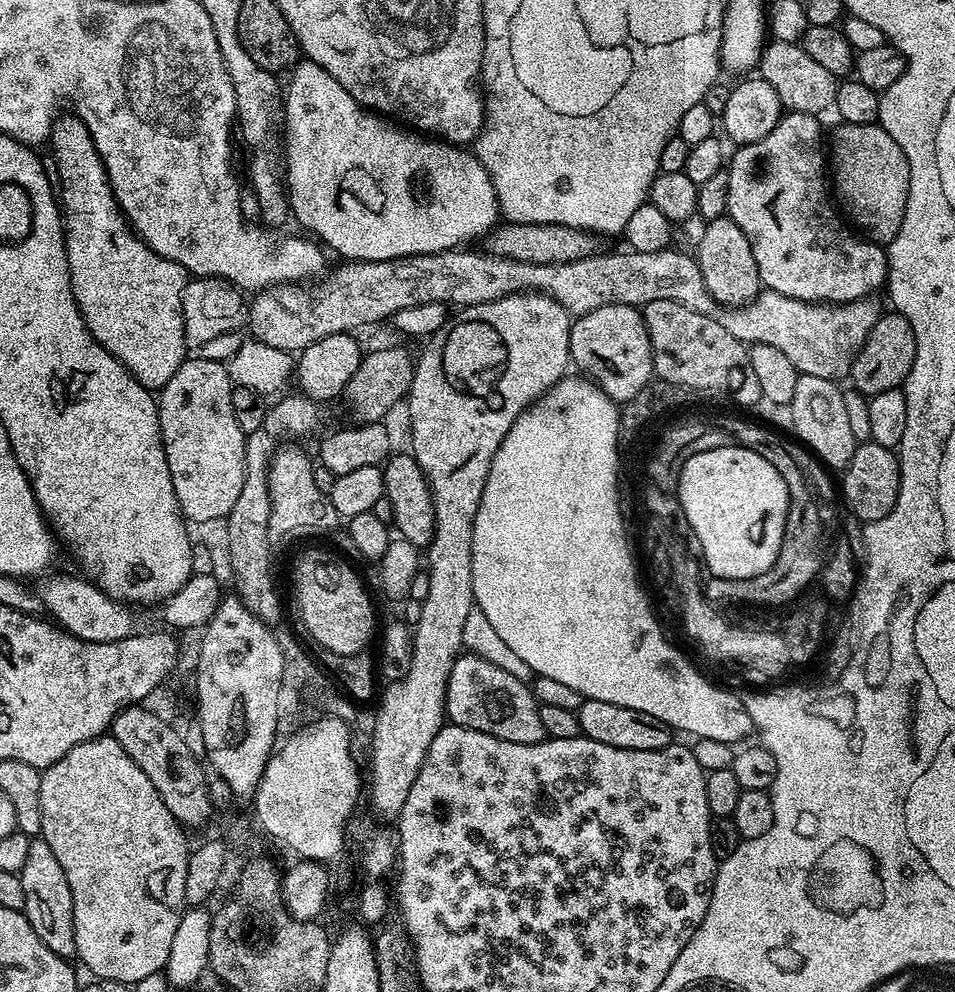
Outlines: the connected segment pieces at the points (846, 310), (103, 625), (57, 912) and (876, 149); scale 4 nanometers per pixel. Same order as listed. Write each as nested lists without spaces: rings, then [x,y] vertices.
[[[761,290],[755,300],[743,306],[724,306],[718,319],[722,327],[745,345],[773,344],[794,362],[797,373],[839,381],[852,370],[852,357],[876,325],[878,309],[871,299],[849,304],[809,304],[777,292]]]
[[[45,575],[39,581],[41,584],[38,585],[38,591],[47,615],[52,615],[51,619],[71,636],[95,644],[109,644],[118,642],[137,631],[137,609],[133,605],[110,598],[97,584],[83,575],[80,575],[81,577],[52,575]]]
[[[33,838],[30,851],[26,857],[26,866],[20,871],[22,891],[26,894],[23,914],[34,926],[34,934],[54,950],[54,954],[65,958],[76,956],[74,942],[74,898],[70,898],[70,882],[66,882],[66,873],[62,870],[58,858],[54,858],[54,850],[46,846],[42,838]]]
[[[840,122],[837,125],[832,144],[830,140],[830,180],[834,185],[835,199],[844,203],[849,216],[847,219],[867,239],[887,246],[898,234],[898,226],[902,226],[902,218],[906,214],[906,198],[910,194],[910,166],[906,162],[906,154],[902,154],[902,146],[898,146],[898,142],[894,142],[894,138],[890,138],[890,134],[886,134],[879,123],[854,126]]]

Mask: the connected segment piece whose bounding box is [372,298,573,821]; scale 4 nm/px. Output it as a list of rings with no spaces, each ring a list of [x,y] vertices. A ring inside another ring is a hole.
[[[505,298],[486,302],[485,304],[470,304],[459,309],[460,312],[451,317],[440,330],[432,334],[427,341],[428,344],[421,354],[420,360],[415,361],[412,373],[412,388],[408,391],[406,405],[408,404],[408,420],[412,423],[412,448],[411,455],[416,457],[418,466],[426,478],[426,482],[432,491],[432,501],[434,502],[434,538],[426,549],[426,571],[430,582],[430,591],[426,598],[419,601],[420,617],[414,623],[412,633],[412,657],[410,658],[410,670],[401,680],[393,680],[387,685],[388,689],[384,693],[379,693],[378,701],[380,705],[376,708],[376,721],[372,724],[372,808],[384,820],[395,821],[400,815],[402,806],[406,806],[406,794],[410,794],[410,786],[414,786],[414,778],[422,770],[422,762],[426,758],[426,750],[430,750],[430,742],[439,734],[441,728],[446,723],[444,709],[444,699],[447,692],[447,680],[450,678],[451,668],[455,660],[462,655],[464,643],[462,642],[462,630],[466,630],[466,617],[474,610],[474,586],[472,585],[472,547],[474,546],[474,518],[478,514],[478,506],[482,502],[482,490],[486,486],[486,478],[490,474],[492,459],[500,449],[500,444],[506,438],[506,434],[514,426],[514,422],[523,412],[528,411],[545,392],[556,387],[561,380],[565,379],[564,372],[570,365],[570,334],[572,332],[573,317],[557,300],[547,298],[532,298],[536,300],[520,300],[524,298]]]

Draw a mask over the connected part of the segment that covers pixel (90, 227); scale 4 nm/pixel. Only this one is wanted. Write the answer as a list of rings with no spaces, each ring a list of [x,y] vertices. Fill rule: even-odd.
[[[74,114],[61,115],[53,123],[50,137],[60,180],[58,198],[67,254],[68,274],[76,306],[93,340],[122,362],[128,372],[148,391],[164,388],[184,363],[188,349],[184,334],[182,292],[188,281],[184,265],[158,255],[129,226],[112,192],[111,177],[100,157],[88,127]]]

